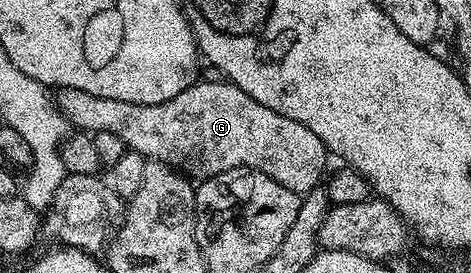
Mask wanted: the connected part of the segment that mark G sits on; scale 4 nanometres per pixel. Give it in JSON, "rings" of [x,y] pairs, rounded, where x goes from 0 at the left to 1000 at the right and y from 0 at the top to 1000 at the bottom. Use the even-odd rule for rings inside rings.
{"rings":[[[416,297],[412,315],[393,322],[393,337],[367,352],[367,366],[350,366],[342,381],[274,381],[265,366],[189,352],[185,337],[125,330],[121,385],[161,480],[191,484],[195,495],[206,484],[240,484],[255,502],[270,549],[291,557],[301,579],[325,593],[348,593],[406,659],[450,652],[469,630],[518,608],[588,659],[588,674],[605,674],[605,689],[637,718],[654,711],[658,696],[679,692],[690,652],[686,619],[694,608],[699,557],[690,527],[673,513],[667,484],[656,484],[648,454],[631,454],[631,440],[614,440],[614,425],[597,425],[597,410],[580,410],[580,396],[563,396],[563,381],[546,381],[537,352],[512,337],[512,322],[493,300],[431,297]]]}

